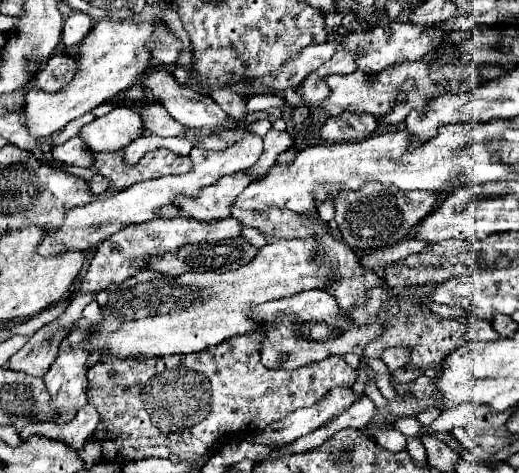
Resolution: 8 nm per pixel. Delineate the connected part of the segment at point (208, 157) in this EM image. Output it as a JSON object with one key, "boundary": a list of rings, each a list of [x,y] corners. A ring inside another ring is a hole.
{"boundary":[[[248,134],[244,136],[240,142],[232,144],[230,148],[226,150],[204,150],[204,148],[194,148],[192,152],[192,170],[188,174],[178,174],[178,176],[162,176],[162,178],[156,178],[156,180],[146,180],[146,182],[136,182],[116,194],[112,194],[110,197],[101,197],[98,200],[92,202],[90,206],[84,206],[84,208],[78,208],[78,210],[72,210],[66,220],[62,222],[60,226],[60,236],[62,232],[66,230],[74,230],[78,226],[88,226],[88,224],[94,224],[94,218],[102,218],[102,222],[112,222],[112,234],[115,234],[128,226],[128,224],[136,224],[136,222],[148,222],[152,220],[158,210],[162,206],[174,206],[178,208],[172,198],[176,196],[198,196],[202,188],[214,184],[218,178],[226,176],[226,174],[236,174],[240,170],[246,170],[250,168],[262,154],[262,138],[258,134]]]}

